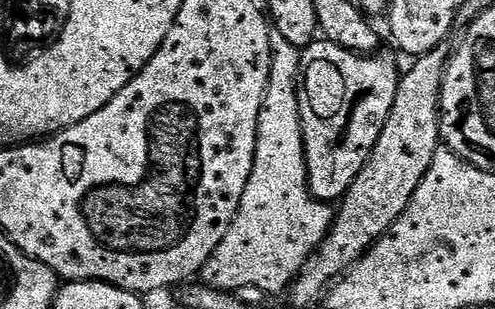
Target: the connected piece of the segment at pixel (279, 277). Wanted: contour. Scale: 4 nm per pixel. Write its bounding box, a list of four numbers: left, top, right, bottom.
[201,31,336,293]

